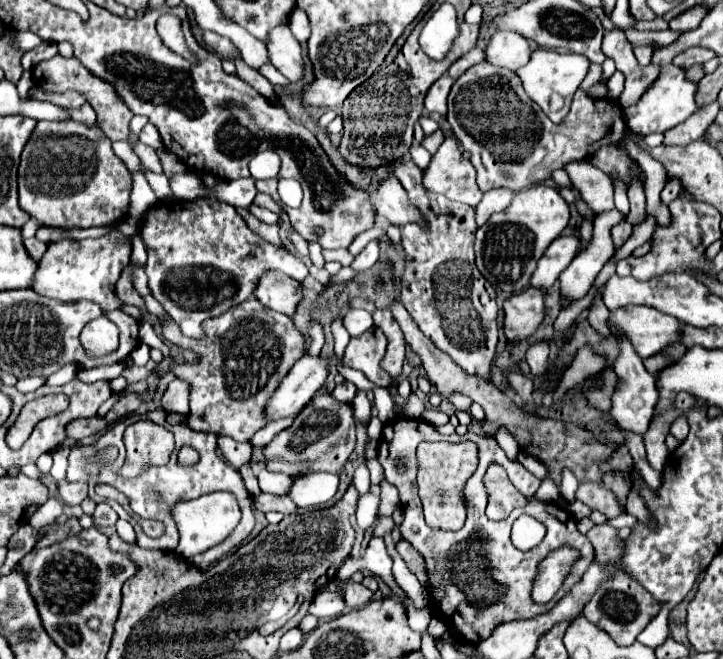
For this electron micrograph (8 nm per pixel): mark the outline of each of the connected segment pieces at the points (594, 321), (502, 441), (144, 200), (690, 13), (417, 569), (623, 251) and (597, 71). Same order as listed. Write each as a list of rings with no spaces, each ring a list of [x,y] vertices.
[[[596,294],[589,308],[588,321],[598,333],[605,337],[611,335],[611,330],[607,324],[609,316],[610,311],[604,305],[601,294]]]
[[[501,428],[495,435],[498,445],[504,450],[510,460],[518,461],[519,446],[514,437],[505,429]]]
[[[136,172],[136,174],[132,174],[134,176],[134,188],[132,188],[132,202],[130,202],[130,218],[136,218],[136,220],[140,220],[144,214],[146,214],[146,210],[148,208],[152,208],[154,204],[156,204],[156,194],[152,192],[152,188],[150,188],[150,184],[146,182],[146,178],[144,178],[144,174],[142,172]]]
[[[696,6],[696,8],[692,8],[692,10],[686,10],[684,14],[680,14],[680,16],[676,16],[672,22],[670,22],[670,28],[674,30],[674,32],[688,32],[688,30],[694,30],[700,22],[702,22],[702,18],[706,16],[706,8],[702,8],[702,6]]]
[[[400,540],[398,544],[396,544],[396,548],[398,548],[398,552],[400,552],[400,556],[404,558],[404,562],[408,564],[408,568],[410,568],[410,572],[414,572],[416,574],[416,578],[426,586],[426,588],[430,588],[428,586],[428,578],[426,578],[426,566],[424,566],[424,558],[412,548],[412,544],[410,542],[406,542],[406,540]]]
[[[648,216],[648,218],[646,218],[644,222],[640,222],[640,224],[636,224],[636,226],[634,226],[634,232],[632,232],[630,238],[624,242],[624,246],[614,252],[614,260],[618,262],[618,260],[630,256],[634,248],[638,248],[638,246],[642,246],[646,240],[650,240],[654,228],[656,228],[656,220],[654,220],[652,216]]]
[[[592,64],[592,66],[590,66],[590,72],[588,72],[588,76],[584,78],[584,82],[580,84],[580,88],[582,88],[582,90],[588,90],[592,84],[596,84],[596,82],[600,80],[600,76],[602,76],[602,68],[600,68],[598,64]]]

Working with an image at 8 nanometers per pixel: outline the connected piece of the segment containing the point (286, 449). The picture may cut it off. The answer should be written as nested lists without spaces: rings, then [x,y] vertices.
[[[330,394],[318,396],[312,406],[304,408],[304,412],[290,428],[276,434],[274,442],[264,446],[266,468],[270,472],[282,472],[290,478],[312,472],[330,472],[340,476],[346,460],[356,446],[356,424],[352,412],[354,408],[350,404],[338,402]]]

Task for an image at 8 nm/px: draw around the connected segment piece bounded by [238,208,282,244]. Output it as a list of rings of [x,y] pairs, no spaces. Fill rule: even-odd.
[[[238,208],[238,212],[240,212],[240,216],[244,216],[244,218],[248,220],[248,226],[254,228],[254,232],[260,234],[264,240],[268,240],[268,242],[272,242],[272,244],[282,244],[282,242],[280,242],[280,236],[278,236],[278,228],[280,228],[281,223],[280,218],[276,224],[264,224],[264,222],[256,220],[252,214],[244,212],[242,208]]]

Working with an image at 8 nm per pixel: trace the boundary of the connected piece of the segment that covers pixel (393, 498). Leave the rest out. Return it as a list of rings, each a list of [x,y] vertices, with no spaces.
[[[380,482],[380,488],[382,488],[382,492],[380,492],[380,508],[378,508],[378,514],[380,516],[384,516],[384,514],[392,514],[398,506],[400,506],[400,502],[398,502],[398,490],[396,490],[396,486],[392,486],[390,482]]]

